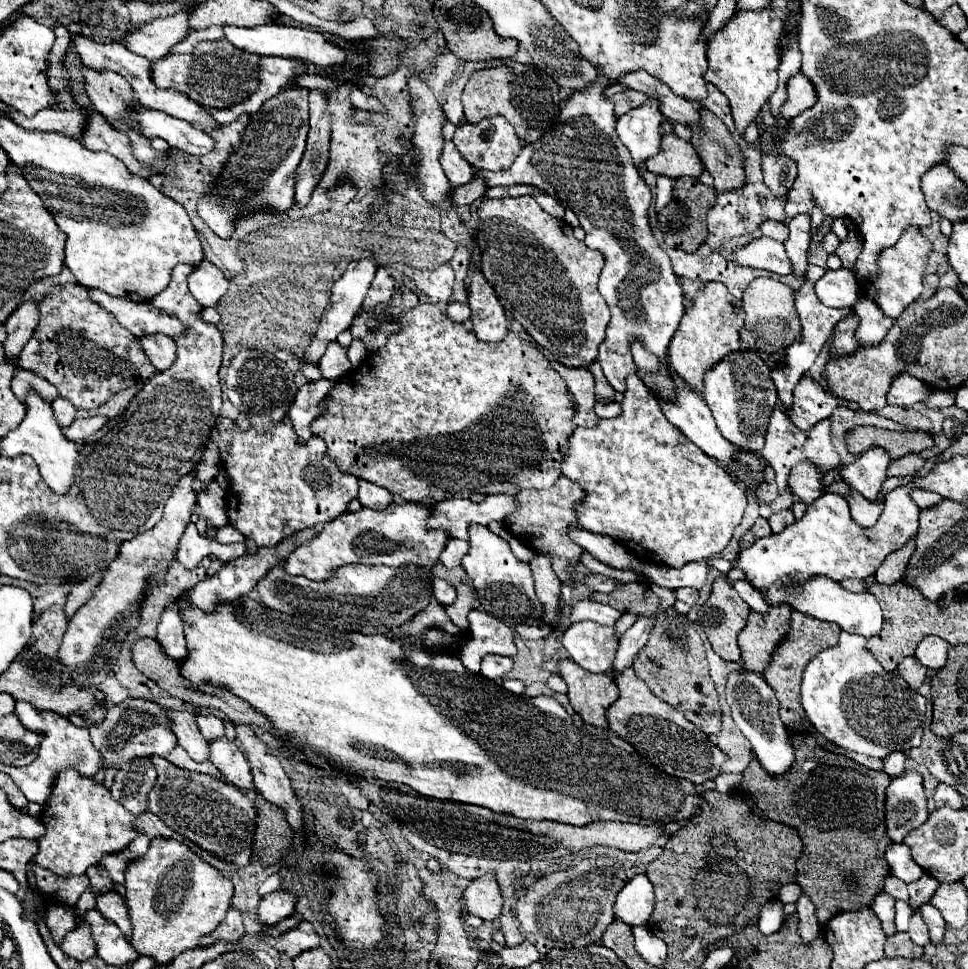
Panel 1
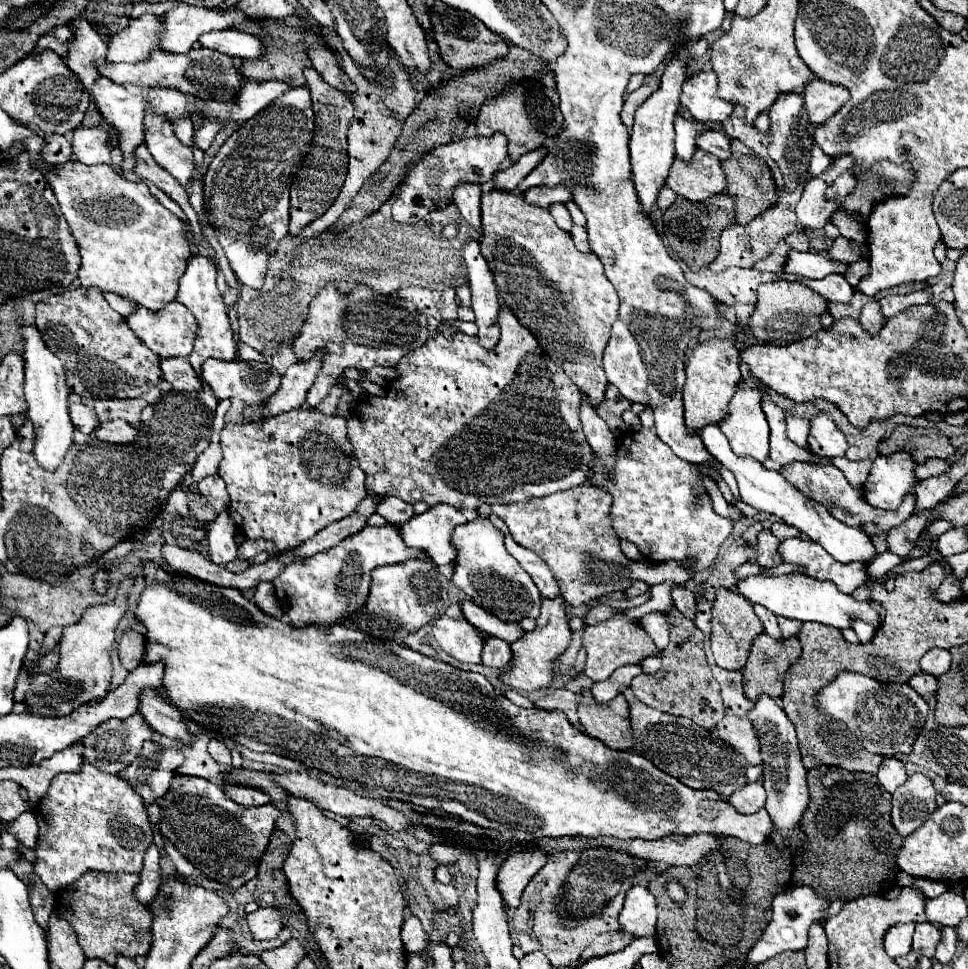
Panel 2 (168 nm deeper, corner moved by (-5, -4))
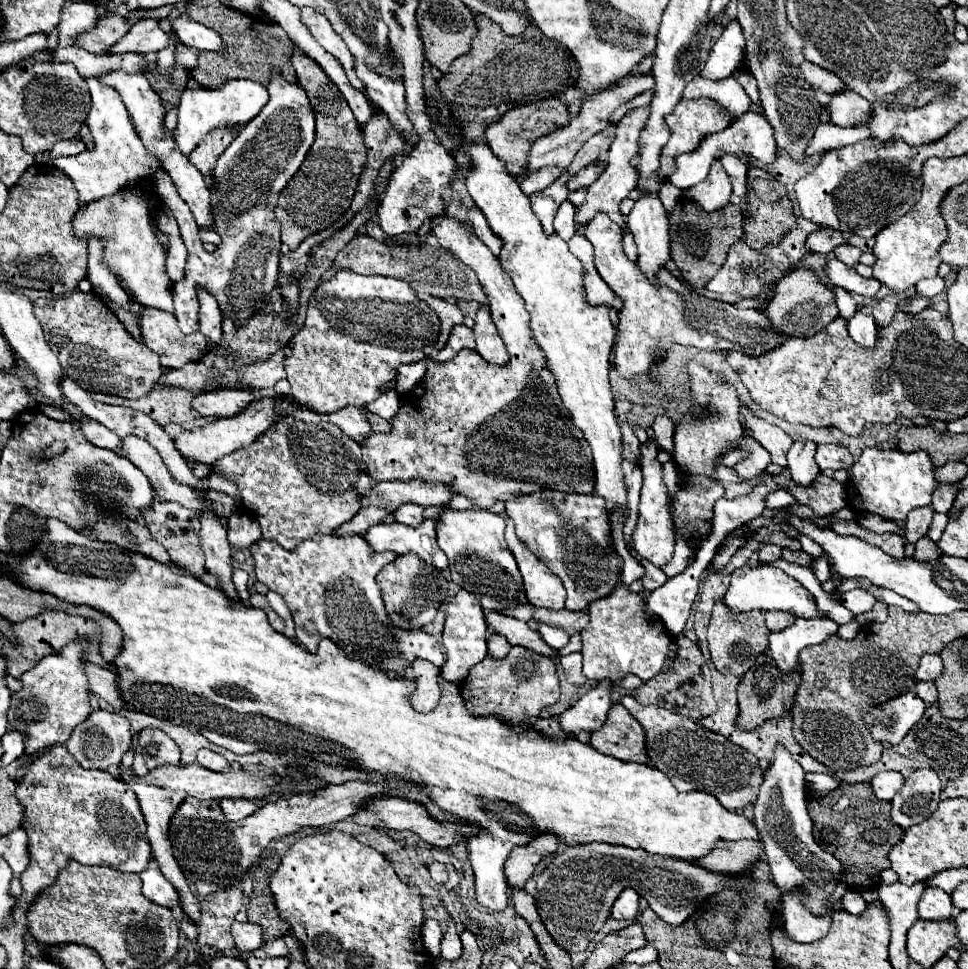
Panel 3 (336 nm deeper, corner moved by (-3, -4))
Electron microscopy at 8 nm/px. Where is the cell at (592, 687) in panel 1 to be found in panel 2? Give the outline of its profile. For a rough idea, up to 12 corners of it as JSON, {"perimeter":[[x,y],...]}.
{"perimeter":[[622,694],[578,706],[586,734],[612,750],[632,750],[630,708]]}

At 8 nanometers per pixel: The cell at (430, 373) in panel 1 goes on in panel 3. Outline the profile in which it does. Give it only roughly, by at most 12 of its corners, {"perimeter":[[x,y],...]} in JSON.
{"perimeter":[[476,234],[472,266],[510,360],[462,350],[400,400],[374,482],[450,484],[478,510],[594,492],[528,312]]}

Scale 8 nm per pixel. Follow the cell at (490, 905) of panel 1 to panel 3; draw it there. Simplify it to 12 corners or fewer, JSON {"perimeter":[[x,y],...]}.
{"perimeter":[[542,834],[514,848],[504,866],[510,890],[524,888],[536,866],[556,850]]}

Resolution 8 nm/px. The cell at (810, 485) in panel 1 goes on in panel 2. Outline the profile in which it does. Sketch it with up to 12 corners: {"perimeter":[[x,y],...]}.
{"perimeter":[[792,462],[780,474],[840,522],[890,530],[914,512],[872,508],[832,464]]}

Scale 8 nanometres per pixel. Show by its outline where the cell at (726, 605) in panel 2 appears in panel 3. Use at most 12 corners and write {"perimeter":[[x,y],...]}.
{"perimeter":[[714,604],[708,646],[722,674],[744,676],[768,650],[762,612]]}

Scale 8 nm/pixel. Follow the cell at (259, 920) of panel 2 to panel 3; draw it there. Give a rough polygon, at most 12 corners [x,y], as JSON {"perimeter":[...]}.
{"perimeter":[[234,922],[232,936],[240,952],[264,944],[262,928],[250,922]]}

